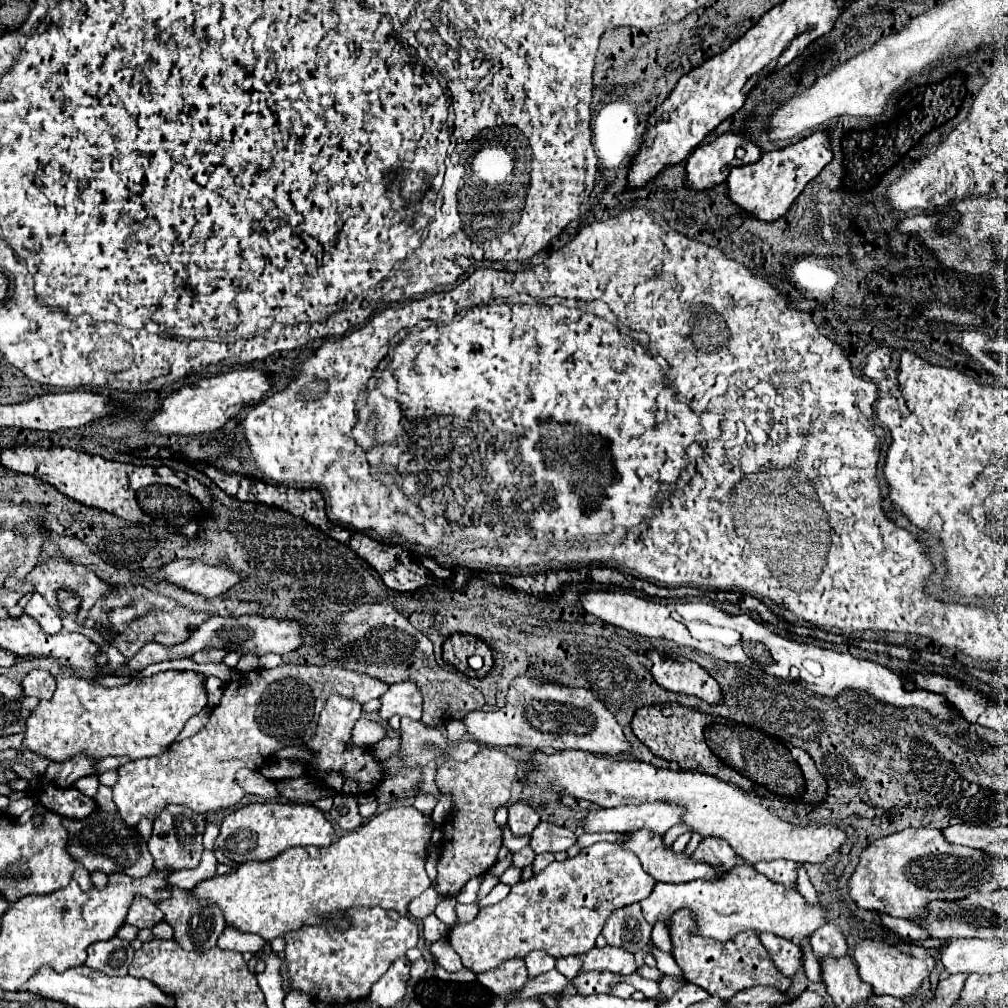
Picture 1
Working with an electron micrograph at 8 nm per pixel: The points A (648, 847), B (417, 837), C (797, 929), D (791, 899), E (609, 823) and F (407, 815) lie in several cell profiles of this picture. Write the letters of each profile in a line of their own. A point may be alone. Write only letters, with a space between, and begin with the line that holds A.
A
B F
C D
E

